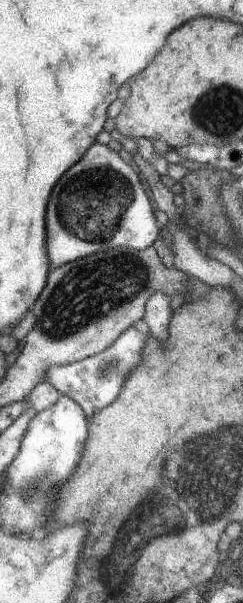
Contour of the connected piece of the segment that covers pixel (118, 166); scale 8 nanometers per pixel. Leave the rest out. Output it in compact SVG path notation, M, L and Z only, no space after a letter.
M93 142L55 182L45 212L49 270L99 250L141 250L153 244L160 229L141 180L107 145Z

